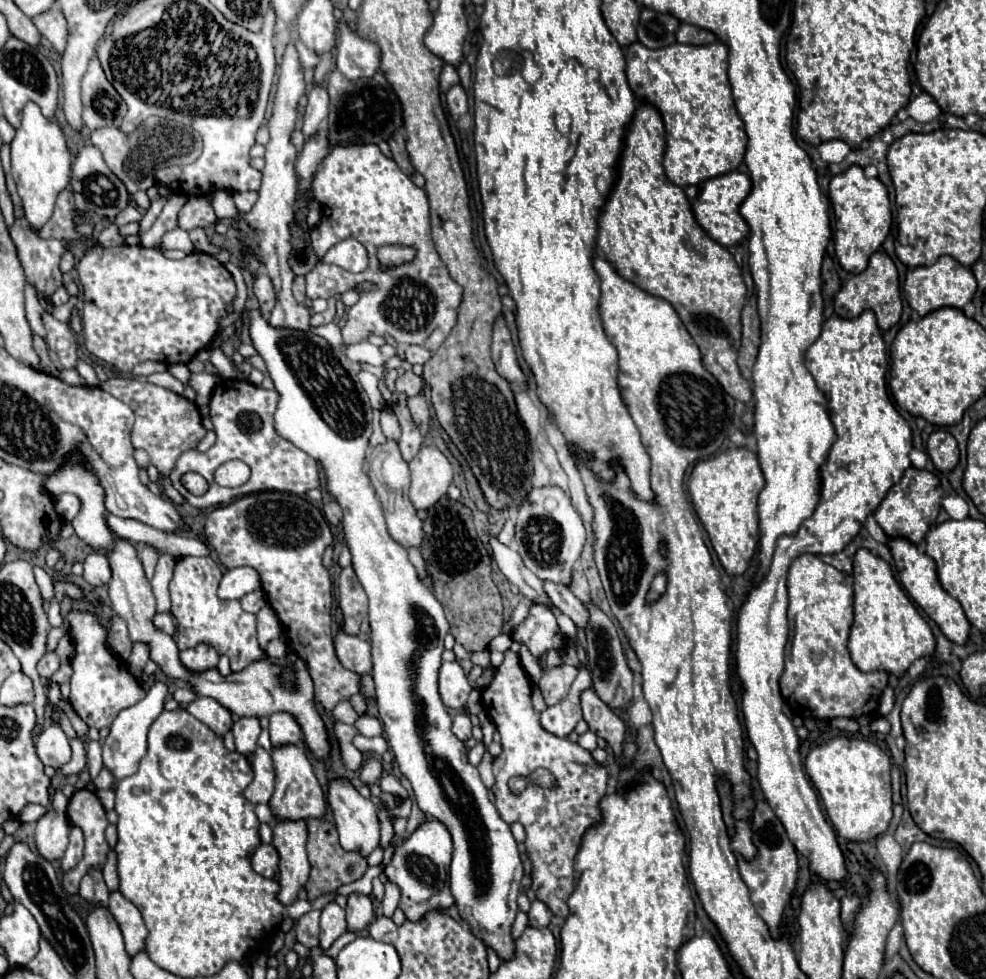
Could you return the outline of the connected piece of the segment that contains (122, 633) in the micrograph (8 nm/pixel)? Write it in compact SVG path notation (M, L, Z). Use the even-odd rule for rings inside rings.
M112 616L112 628L108 634L108 646L112 648L114 656L118 656L120 660L128 660L130 650L132 650L132 642L128 638L128 628L126 622L118 616Z

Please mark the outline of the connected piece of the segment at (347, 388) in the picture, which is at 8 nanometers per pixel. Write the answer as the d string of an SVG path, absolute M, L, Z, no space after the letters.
M260 310L248 312L250 322L250 338L256 352L264 358L268 366L268 374L278 392L278 408L274 414L276 432L316 458L326 472L326 490L344 510L342 526L344 526L344 542L352 554L352 568L368 594L370 608L370 630L372 630L372 678L376 684L376 700L380 720L384 724L386 740L390 750L394 750L394 758L398 762L400 772L410 780L416 802L420 810L440 820L452 840L454 840L454 856L450 866L450 890L456 900L460 914L470 912L482 930L472 930L476 938L480 938L486 946L490 946L502 962L512 958L514 954L514 938L512 924L518 912L516 896L520 892L522 880L522 860L518 854L516 840L510 832L510 826L500 818L494 804L488 800L488 788L482 784L478 768L468 762L466 746L452 734L452 718L442 704L438 694L438 670L442 664L444 652L444 636L448 634L448 620L440 602L434 598L432 590L418 578L416 568L408 560L408 552L400 546L386 530L384 512L376 492L372 490L370 478L364 472L368 440L372 436L372 408L368 402L368 394L358 382L360 366L346 358L342 348L332 348L324 338L312 334L312 330L288 330L274 328L262 316Z

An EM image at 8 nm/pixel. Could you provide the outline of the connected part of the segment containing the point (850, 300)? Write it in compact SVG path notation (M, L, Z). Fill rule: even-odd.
M878 250L876 254L872 254L870 264L864 272L854 274L852 278L848 278L840 292L836 294L834 300L834 312L842 318L856 318L860 316L864 310L874 310L876 318L878 318L878 326L880 330L888 330L894 324L898 324L900 316L902 316L902 298L900 298L900 280L898 280L898 270L896 264L892 262L892 258Z

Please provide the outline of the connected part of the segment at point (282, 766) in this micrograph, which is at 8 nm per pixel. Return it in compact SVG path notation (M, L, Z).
M278 746L272 750L272 760L276 768L276 790L270 800L270 808L276 820L308 820L322 818L326 814L326 798L320 782L314 776L312 764L300 746Z

